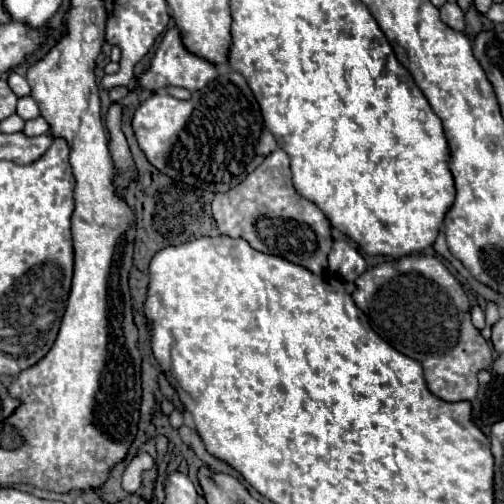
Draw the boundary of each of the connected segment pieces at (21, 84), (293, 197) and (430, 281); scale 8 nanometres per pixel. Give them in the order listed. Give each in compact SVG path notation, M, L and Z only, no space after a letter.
M11 72L9 78L7 78L7 82L9 82L11 90L13 90L17 96L27 96L27 94L29 94L29 84L27 84L27 80L25 80L21 74Z
M283 150L269 154L241 184L213 198L213 218L223 236L243 238L263 254L281 256L313 274L327 270L331 250L331 224L309 200L301 198L291 182L289 156Z
M425 254L403 256L399 260L369 268L365 274L361 274L355 280L355 284L357 288L353 292L353 300L357 308L369 318L371 328L395 350L421 362L425 370L425 382L437 398L447 402L459 402L459 400L473 400L477 396L479 390L477 372L487 370L491 366L493 350L483 340L483 336L479 334L479 330L473 326L469 318L471 306L461 284L439 258L425 256Z

